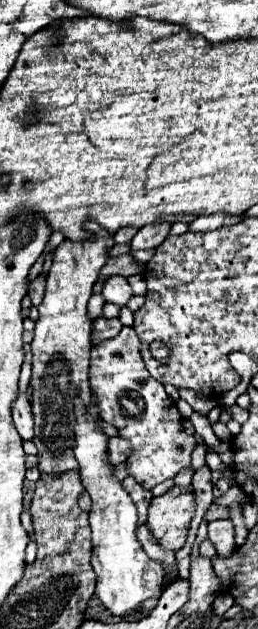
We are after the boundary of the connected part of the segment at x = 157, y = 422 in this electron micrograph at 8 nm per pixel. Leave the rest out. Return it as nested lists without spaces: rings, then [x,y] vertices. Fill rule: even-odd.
[[[122,327],[114,339],[92,347],[90,389],[94,393],[94,405],[98,405],[98,411],[102,413],[102,421],[112,423],[118,429],[118,435],[130,441],[132,451],[124,461],[124,467],[146,491],[190,467],[196,439],[182,429],[182,415],[166,395],[164,385],[154,381],[144,367],[134,327]]]

